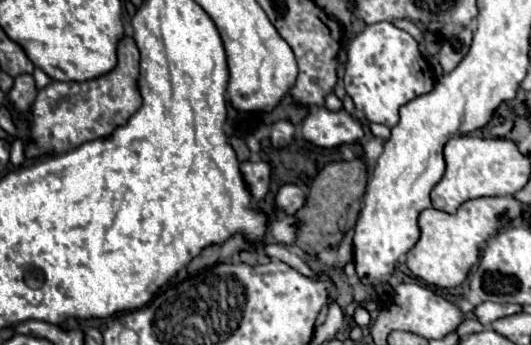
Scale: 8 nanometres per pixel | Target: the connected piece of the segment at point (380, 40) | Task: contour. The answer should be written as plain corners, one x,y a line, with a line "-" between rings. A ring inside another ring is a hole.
392,22
370,24
348,44
344,88
354,100
356,110
360,110
368,122
386,124
392,128
398,122
400,106
408,104
416,96
428,94
434,84
436,78
428,60
418,50
418,42

